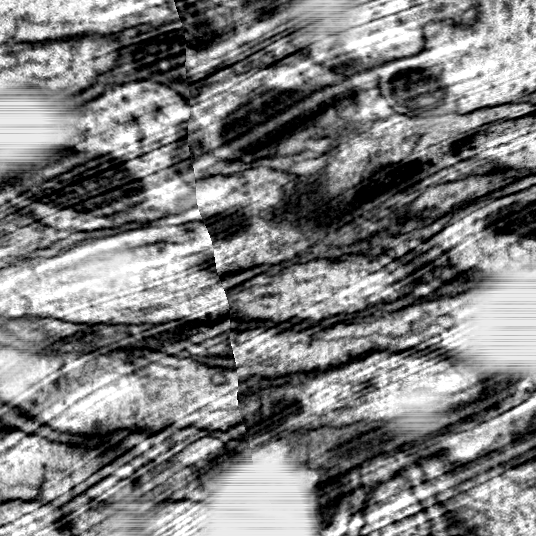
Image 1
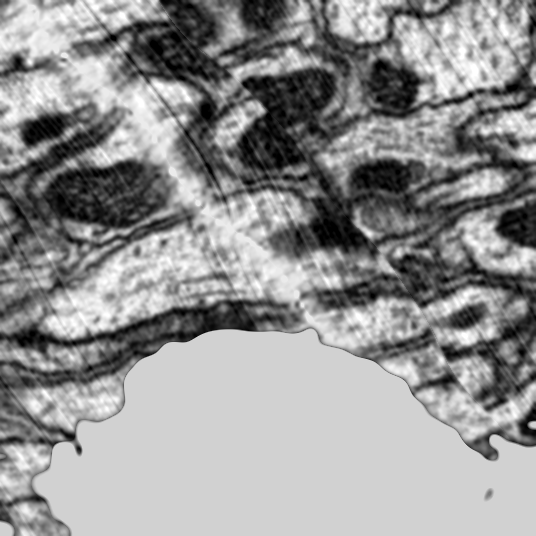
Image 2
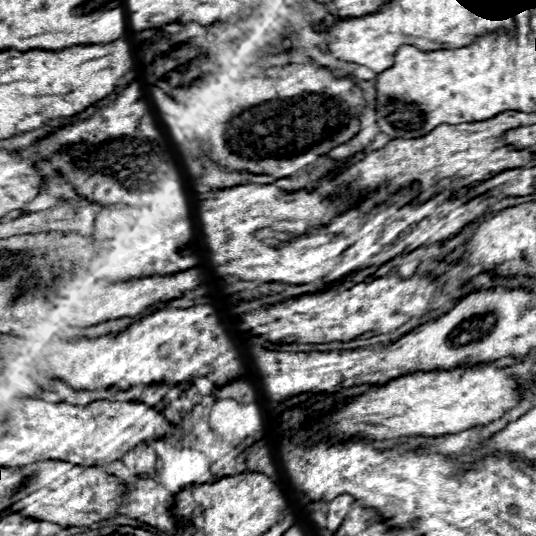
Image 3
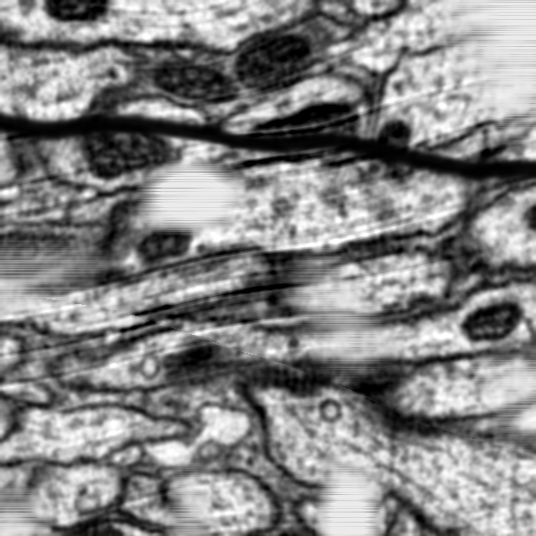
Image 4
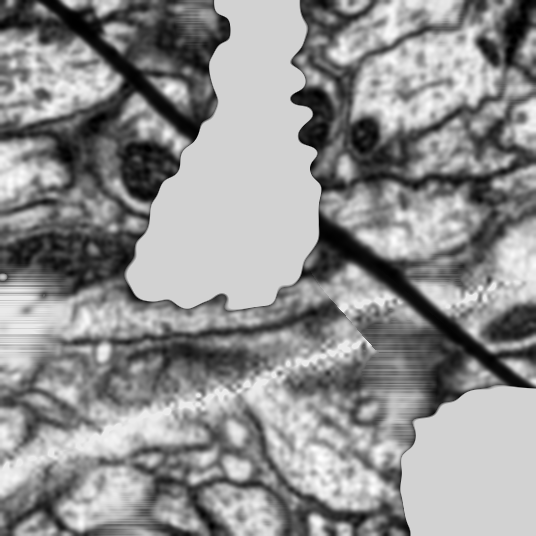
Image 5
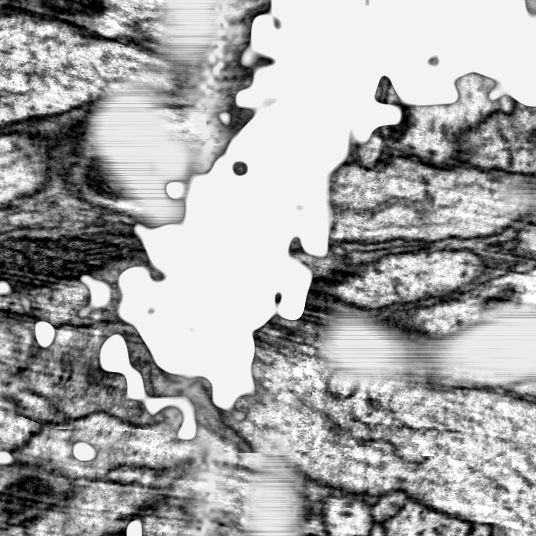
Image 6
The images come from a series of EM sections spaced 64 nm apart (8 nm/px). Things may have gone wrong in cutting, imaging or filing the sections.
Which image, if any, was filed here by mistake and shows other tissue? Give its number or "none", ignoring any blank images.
none

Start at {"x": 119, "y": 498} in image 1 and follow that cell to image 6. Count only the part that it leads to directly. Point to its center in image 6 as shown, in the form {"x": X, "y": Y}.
{"x": 124, "y": 475}

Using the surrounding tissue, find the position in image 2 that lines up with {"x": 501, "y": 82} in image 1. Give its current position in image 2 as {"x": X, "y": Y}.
{"x": 472, "y": 67}

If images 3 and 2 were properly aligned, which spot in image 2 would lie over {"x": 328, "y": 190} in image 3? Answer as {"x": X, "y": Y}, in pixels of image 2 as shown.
{"x": 317, "y": 163}

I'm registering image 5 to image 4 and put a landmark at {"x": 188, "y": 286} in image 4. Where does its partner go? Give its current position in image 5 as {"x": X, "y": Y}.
{"x": 199, "y": 315}

